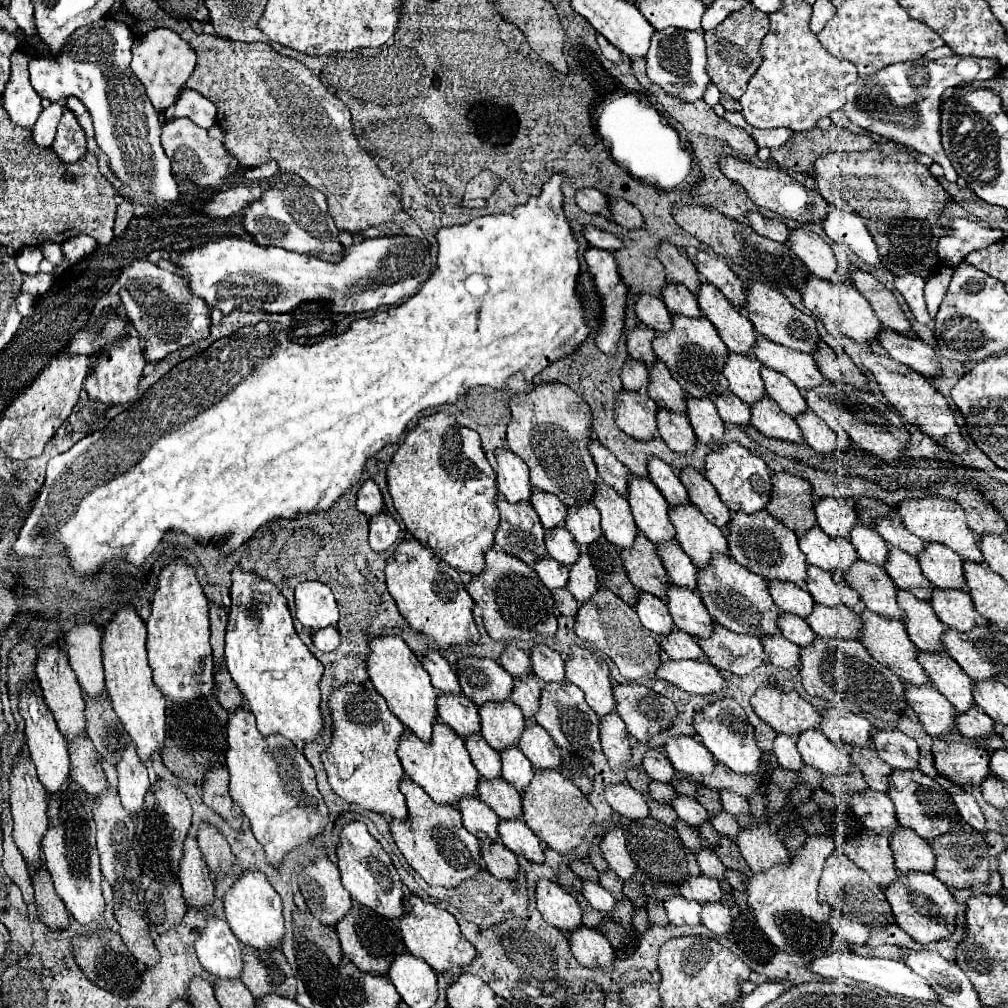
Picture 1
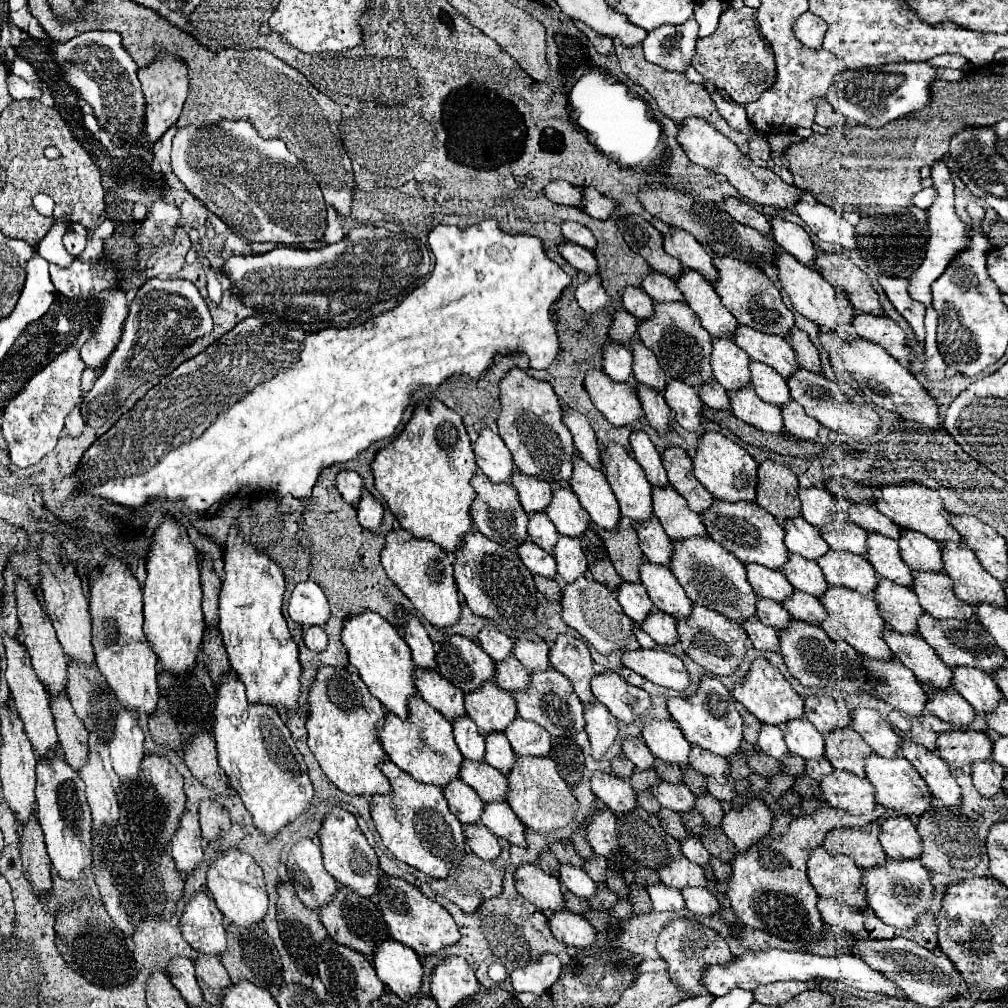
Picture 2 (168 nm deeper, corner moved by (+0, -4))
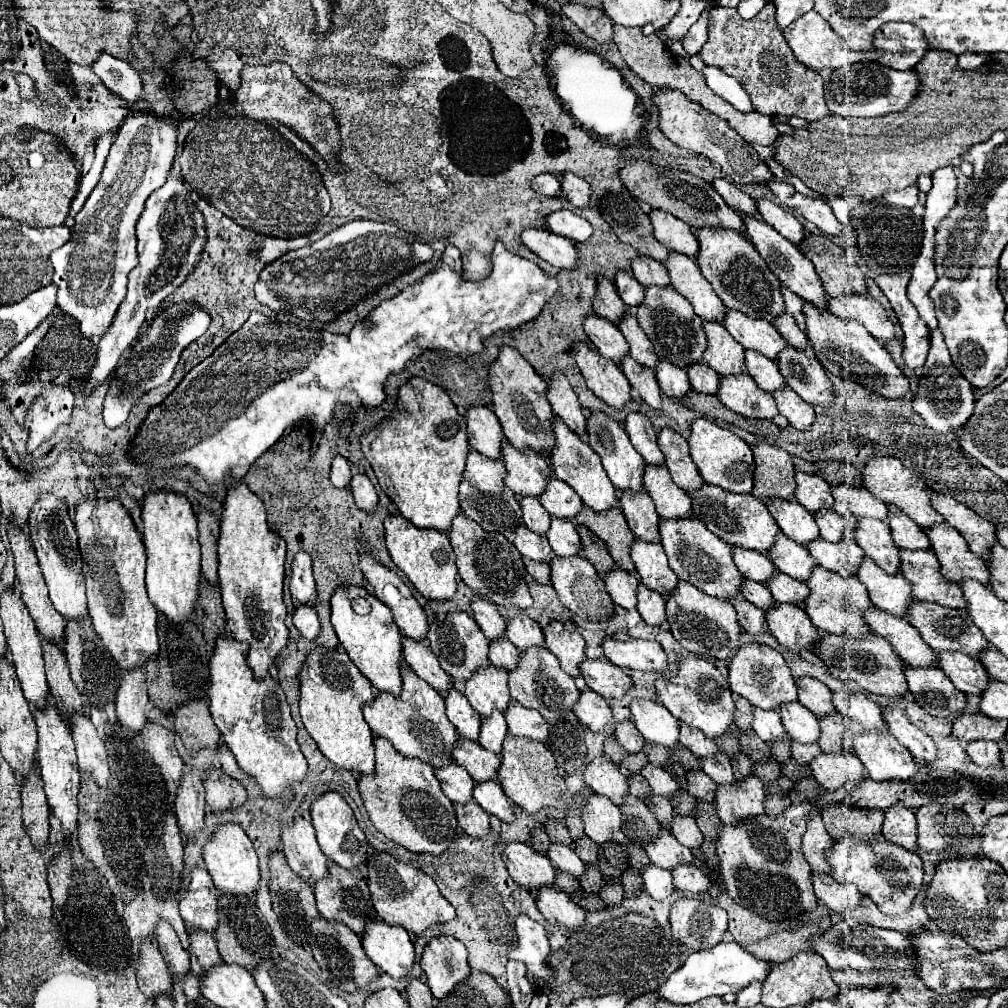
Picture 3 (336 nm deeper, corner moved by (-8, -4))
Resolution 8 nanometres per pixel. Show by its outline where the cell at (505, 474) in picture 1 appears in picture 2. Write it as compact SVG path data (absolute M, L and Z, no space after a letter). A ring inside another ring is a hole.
M482 426L482 430L478 430L476 442L472 442L472 450L476 454L476 466L492 482L508 482L512 478L512 454L492 428Z

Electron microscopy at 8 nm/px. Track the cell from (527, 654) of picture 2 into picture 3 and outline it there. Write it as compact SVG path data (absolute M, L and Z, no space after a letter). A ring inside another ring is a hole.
M516 614L506 626L506 638L520 650L526 652L532 646L544 646L542 628L526 614Z

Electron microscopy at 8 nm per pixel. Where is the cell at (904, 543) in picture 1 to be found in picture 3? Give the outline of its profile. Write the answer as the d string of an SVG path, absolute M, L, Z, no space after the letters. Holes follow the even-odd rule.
M840 484L832 488L832 496L836 500L838 514L854 514L856 518L876 518L886 522L888 520L888 506L876 498L866 488L854 488L848 484Z

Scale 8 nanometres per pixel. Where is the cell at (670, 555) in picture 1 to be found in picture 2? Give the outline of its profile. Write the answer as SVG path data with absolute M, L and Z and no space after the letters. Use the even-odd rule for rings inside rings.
M652 514L648 522L636 524L636 534L640 542L640 550L650 562L668 566L670 564L670 554L672 554L672 544L664 528L660 526L658 518Z

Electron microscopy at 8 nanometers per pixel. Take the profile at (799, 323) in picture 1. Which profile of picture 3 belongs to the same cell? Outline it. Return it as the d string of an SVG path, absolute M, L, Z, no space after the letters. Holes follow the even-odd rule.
M702 228L694 230L694 234L700 242L700 258L696 258L696 262L704 278L712 284L714 292L726 304L726 308L768 322L784 314L784 296L780 290L780 280L770 272L752 242L748 242L742 234L734 230Z

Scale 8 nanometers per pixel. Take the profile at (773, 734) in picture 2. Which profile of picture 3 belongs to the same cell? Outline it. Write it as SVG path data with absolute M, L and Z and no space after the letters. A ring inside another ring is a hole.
M754 708L752 730L766 744L774 744L774 742L778 742L778 740L782 740L786 736L786 730L784 730L784 726L780 722L780 714L776 710L760 710L760 708Z

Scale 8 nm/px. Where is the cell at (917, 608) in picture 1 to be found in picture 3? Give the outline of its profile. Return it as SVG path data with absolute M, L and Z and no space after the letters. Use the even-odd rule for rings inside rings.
M864 558L858 572L858 580L868 588L868 596L878 610L908 620L908 608L912 602L912 584L902 576L888 576L870 558Z

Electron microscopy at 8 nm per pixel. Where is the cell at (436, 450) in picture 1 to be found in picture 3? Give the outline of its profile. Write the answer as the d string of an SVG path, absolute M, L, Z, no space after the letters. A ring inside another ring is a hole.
M412 378L402 386L394 416L362 438L362 452L374 468L380 488L404 518L416 528L450 532L452 520L460 514L458 488L470 448L466 420L442 388L422 378Z

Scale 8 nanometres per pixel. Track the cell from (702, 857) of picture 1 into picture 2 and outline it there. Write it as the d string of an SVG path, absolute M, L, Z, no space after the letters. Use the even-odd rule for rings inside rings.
M688 834L688 836L680 842L680 850L682 850L682 854L684 854L688 860L692 860L692 862L696 862L696 864L700 864L700 866L708 864L710 852L702 846L702 842L700 842L698 838L694 838L694 836Z

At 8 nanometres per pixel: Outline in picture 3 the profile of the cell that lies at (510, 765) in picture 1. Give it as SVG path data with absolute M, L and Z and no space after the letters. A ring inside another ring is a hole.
M492 714L492 718L482 718L482 728L480 728L482 748L502 756L502 742L506 734L508 734L508 726L504 714Z

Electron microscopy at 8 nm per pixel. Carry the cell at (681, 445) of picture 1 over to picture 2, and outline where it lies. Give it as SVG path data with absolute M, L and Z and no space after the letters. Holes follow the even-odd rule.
M640 382L636 384L636 392L638 392L646 420L660 434L664 434L668 430L668 422L670 422L670 408L668 408L664 396L658 390L652 390L650 386L644 386Z

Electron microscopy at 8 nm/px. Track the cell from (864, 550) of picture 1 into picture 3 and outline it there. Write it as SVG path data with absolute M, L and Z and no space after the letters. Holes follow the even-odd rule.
M820 510L820 514L814 514L814 518L820 528L820 536L828 542L840 542L846 534L856 532L854 516L840 516L836 510Z

